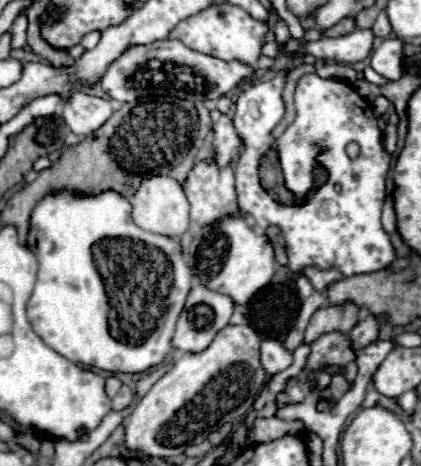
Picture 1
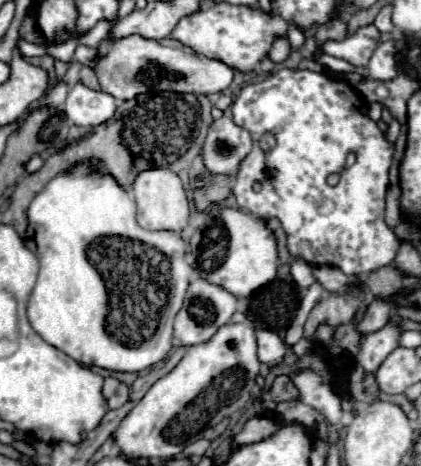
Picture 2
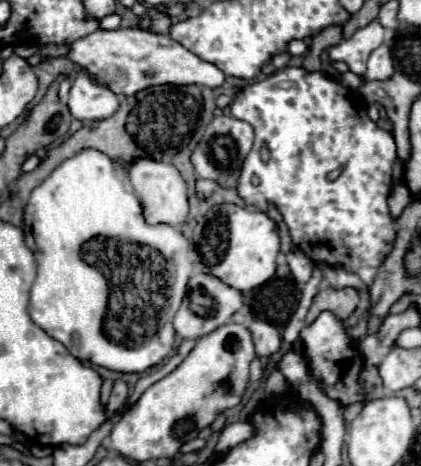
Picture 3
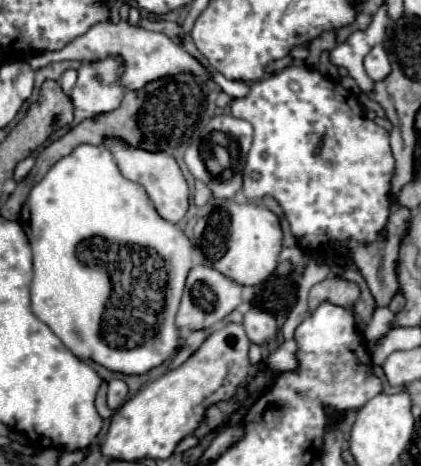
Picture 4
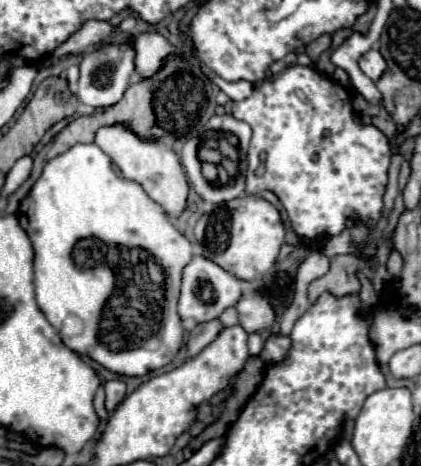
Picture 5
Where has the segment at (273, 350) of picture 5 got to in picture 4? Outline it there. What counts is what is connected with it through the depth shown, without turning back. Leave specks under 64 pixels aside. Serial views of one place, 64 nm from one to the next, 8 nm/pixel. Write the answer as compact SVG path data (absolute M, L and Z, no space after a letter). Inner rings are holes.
M288 340L276 348L276 352L266 360L266 366L276 370L276 372L296 372L298 370L296 352L298 352L296 342Z

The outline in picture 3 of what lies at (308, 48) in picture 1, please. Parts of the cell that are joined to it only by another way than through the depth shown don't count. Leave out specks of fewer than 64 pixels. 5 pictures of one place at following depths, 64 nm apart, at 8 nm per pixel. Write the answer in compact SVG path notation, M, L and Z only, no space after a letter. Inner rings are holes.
M374 20L366 28L356 30L352 38L346 38L340 44L330 46L328 54L330 54L332 60L346 62L354 74L358 74L358 76L364 78L368 56L382 42L384 42L384 28Z

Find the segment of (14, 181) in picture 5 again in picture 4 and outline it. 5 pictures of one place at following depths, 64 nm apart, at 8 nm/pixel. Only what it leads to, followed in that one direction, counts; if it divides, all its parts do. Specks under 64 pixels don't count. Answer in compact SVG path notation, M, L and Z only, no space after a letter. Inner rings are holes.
M28 156L26 160L22 160L22 162L16 166L16 172L14 172L14 180L22 180L22 178L26 178L26 176L28 176L28 172L32 170L34 162L36 162L36 158L34 158L34 156Z

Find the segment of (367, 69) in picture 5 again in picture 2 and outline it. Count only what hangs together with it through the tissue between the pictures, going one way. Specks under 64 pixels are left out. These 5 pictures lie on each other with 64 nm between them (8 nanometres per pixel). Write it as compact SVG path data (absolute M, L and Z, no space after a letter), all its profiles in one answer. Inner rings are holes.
M386 40L382 44L378 44L378 48L374 50L370 62L370 78L374 80L394 80L398 76L396 72L396 48L392 40Z

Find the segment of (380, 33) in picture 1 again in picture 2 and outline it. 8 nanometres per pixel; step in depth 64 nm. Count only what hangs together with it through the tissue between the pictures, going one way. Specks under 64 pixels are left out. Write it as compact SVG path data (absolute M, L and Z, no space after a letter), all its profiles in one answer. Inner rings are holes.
M384 6L382 10L380 10L380 14L376 16L376 20L374 20L374 26L382 32L382 34L388 34L388 32L392 32L394 30L394 26L392 26L392 22L390 22L390 6Z

